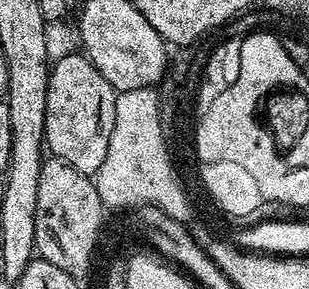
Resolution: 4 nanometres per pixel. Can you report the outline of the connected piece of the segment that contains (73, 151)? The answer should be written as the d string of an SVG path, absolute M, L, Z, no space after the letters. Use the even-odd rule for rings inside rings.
M83 53L52 62L47 77L45 97L45 147L54 158L73 165L82 175L95 176L109 153L109 137L115 124L115 88L101 77Z

